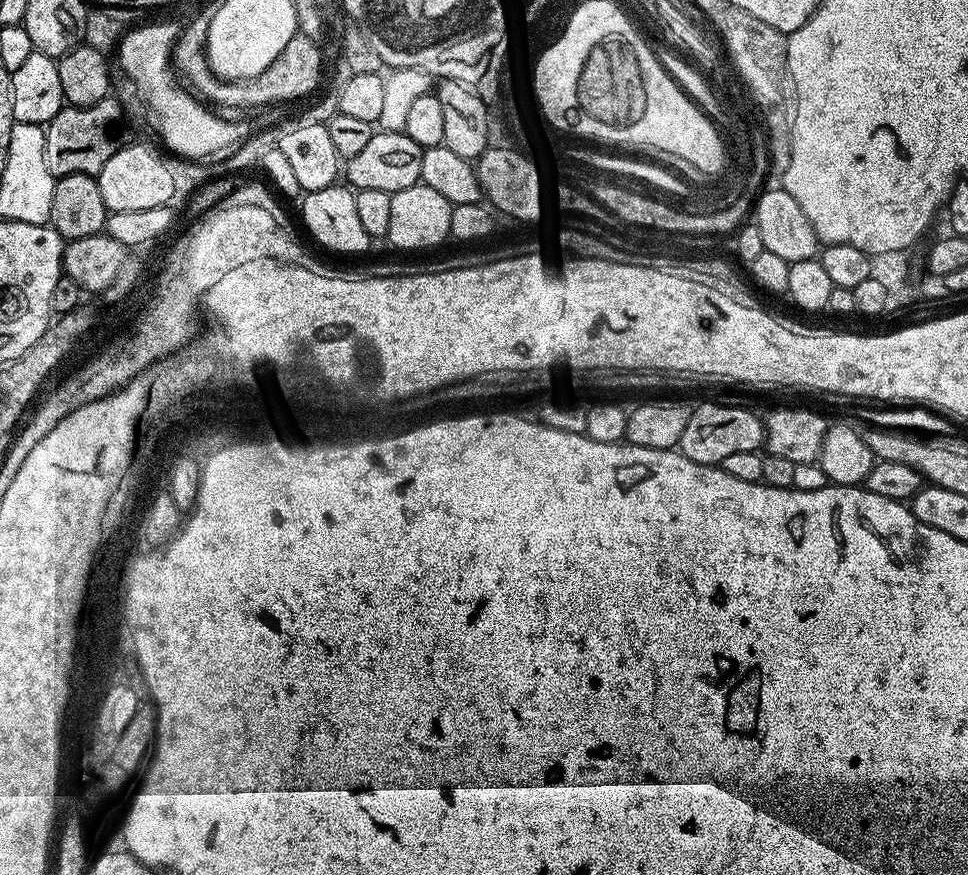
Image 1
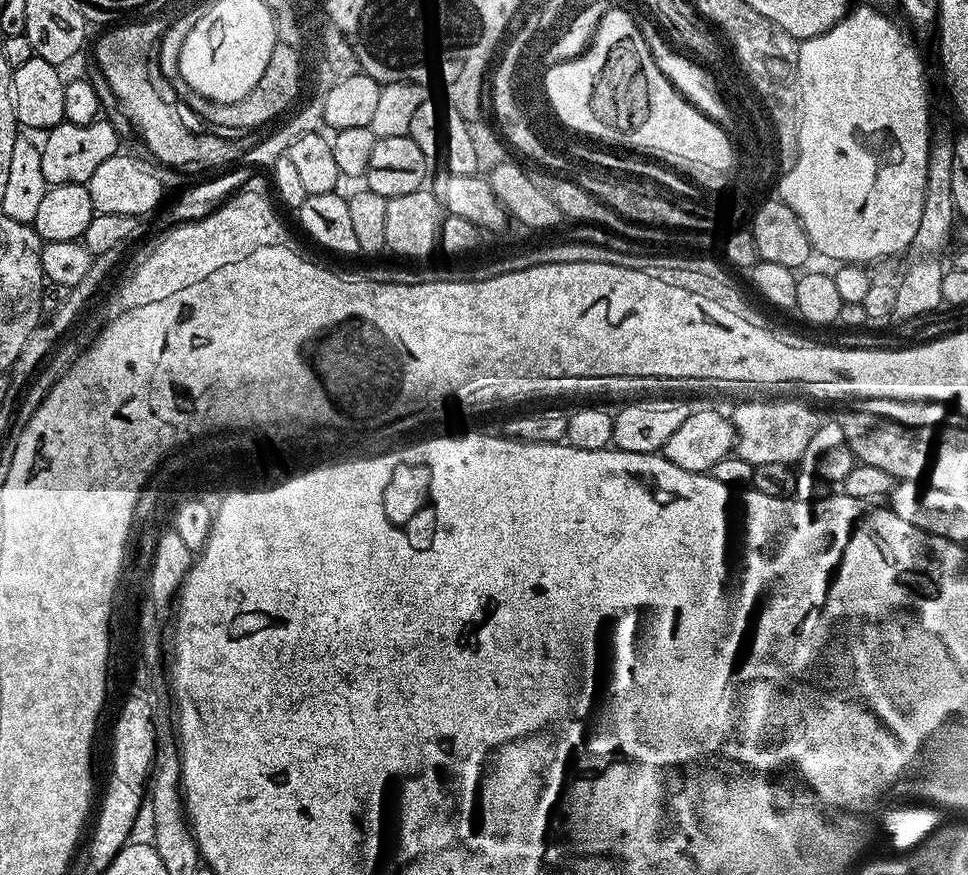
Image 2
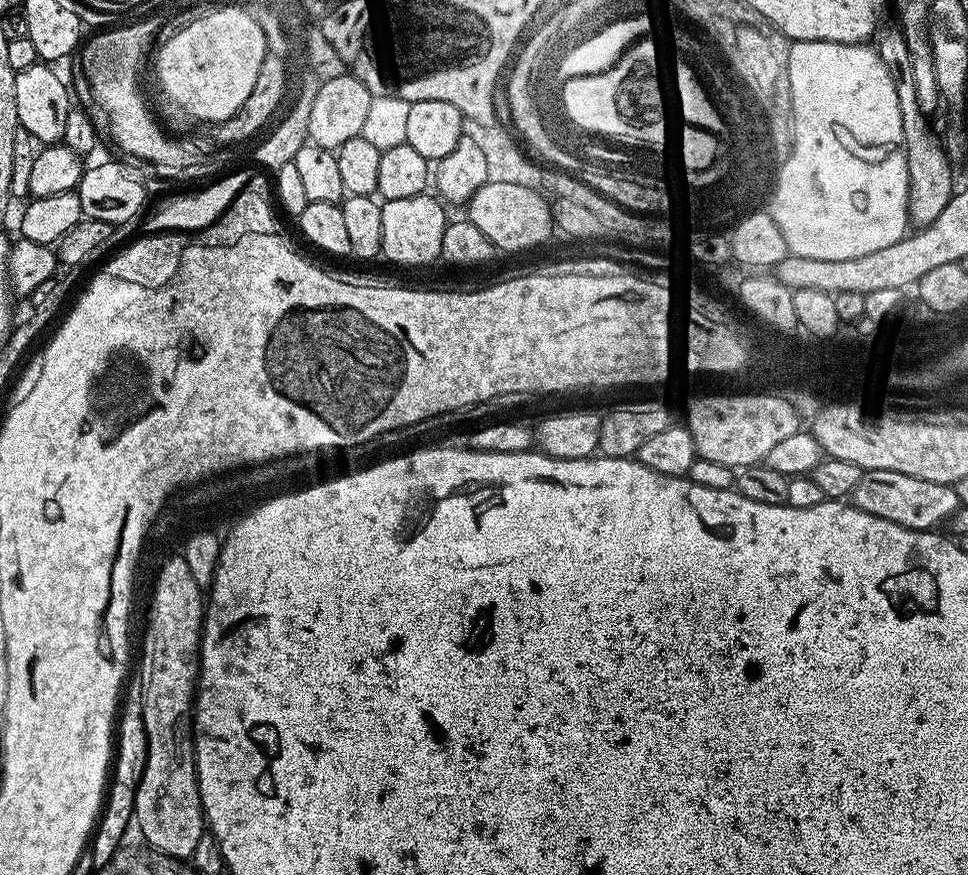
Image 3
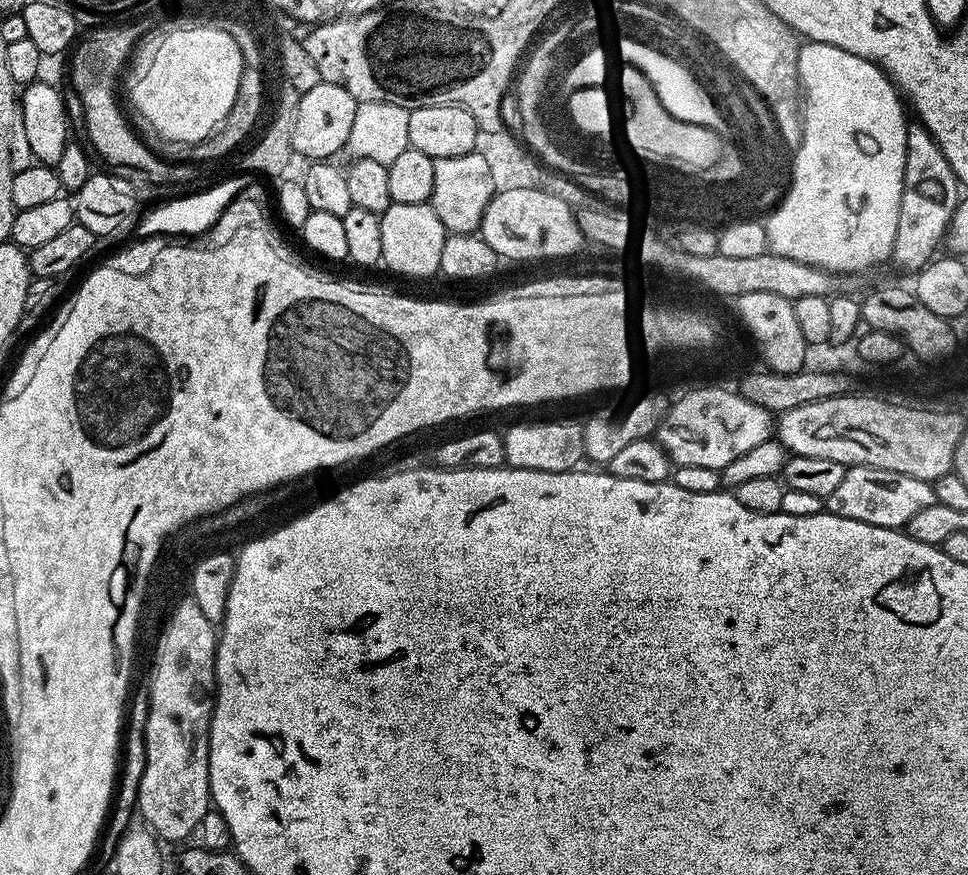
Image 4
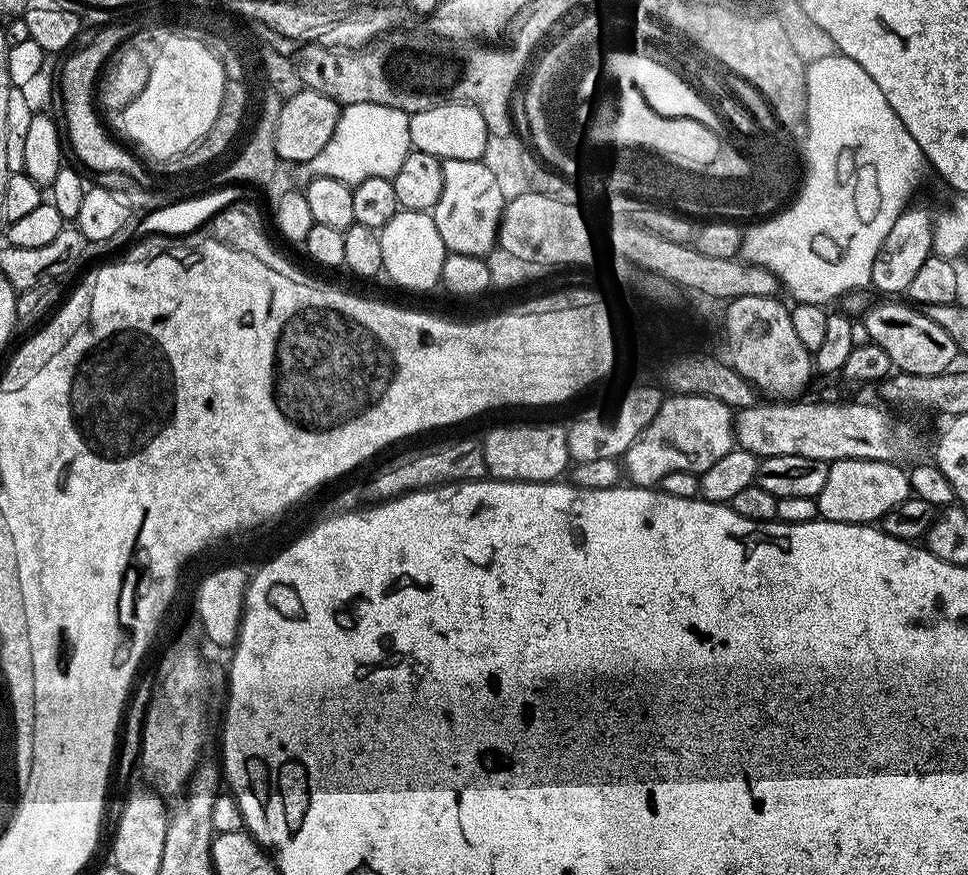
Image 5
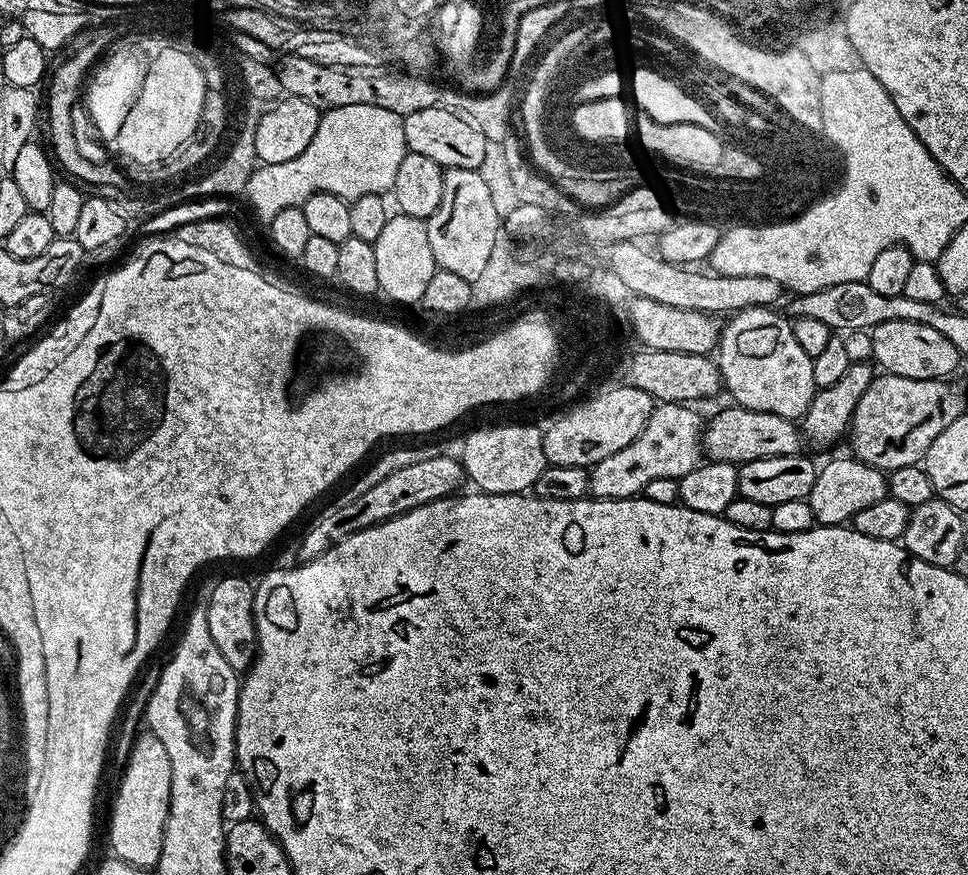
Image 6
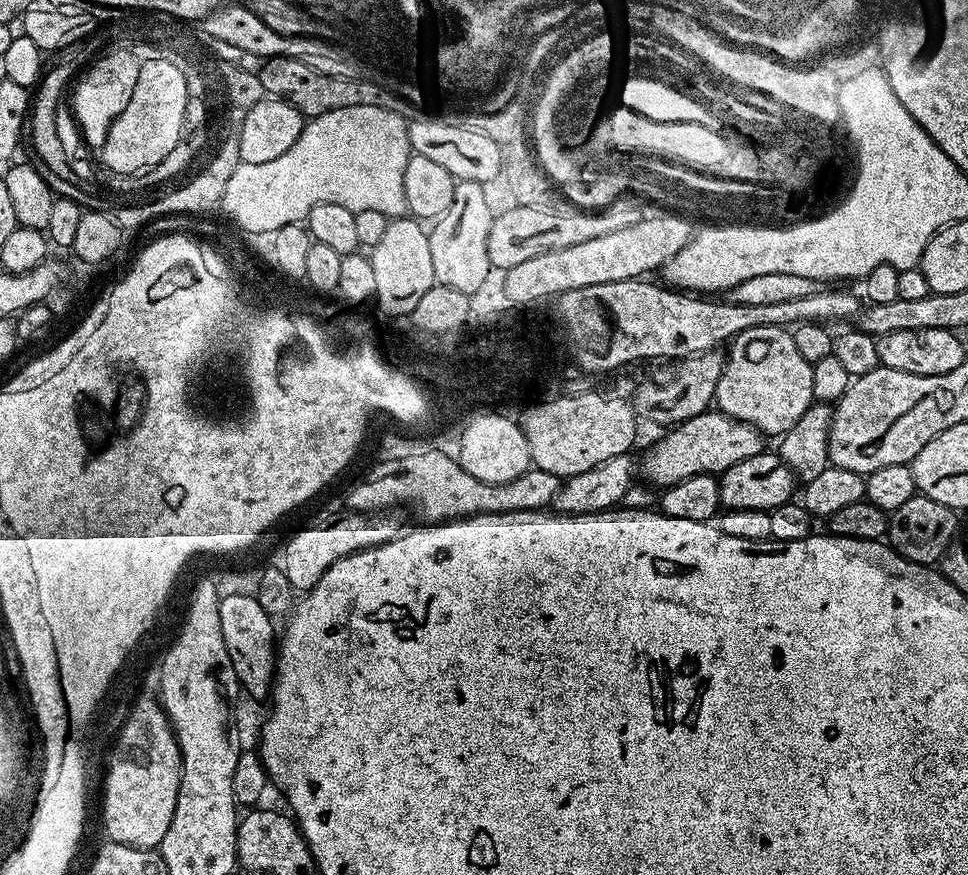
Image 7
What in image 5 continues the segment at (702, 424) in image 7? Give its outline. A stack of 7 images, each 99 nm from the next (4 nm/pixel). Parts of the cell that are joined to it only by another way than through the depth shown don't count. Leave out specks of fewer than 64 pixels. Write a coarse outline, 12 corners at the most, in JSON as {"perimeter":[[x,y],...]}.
{"perimeter":[[757,402],[736,444],[761,458],[888,460],[920,436],[872,404]]}

